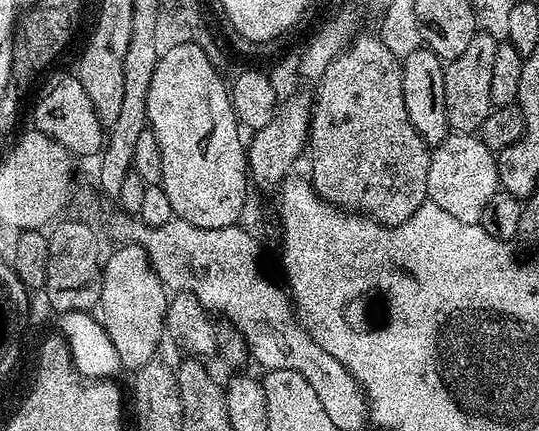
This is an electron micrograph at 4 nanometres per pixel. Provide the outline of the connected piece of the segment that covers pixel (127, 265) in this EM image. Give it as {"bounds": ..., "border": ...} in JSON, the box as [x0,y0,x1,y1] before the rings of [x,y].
{"bounds":[97,244,168,372],"border":[[[122,244],[117,249],[111,258],[105,259],[97,309],[102,310],[101,324],[120,356],[123,371],[133,372],[155,361],[157,354],[154,353],[164,339],[166,329],[168,291],[142,246]]]}

